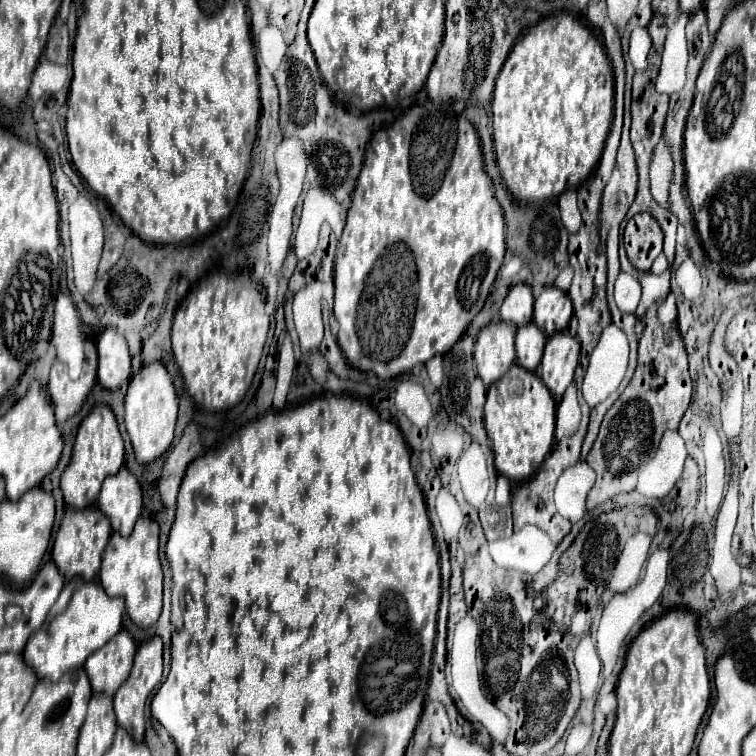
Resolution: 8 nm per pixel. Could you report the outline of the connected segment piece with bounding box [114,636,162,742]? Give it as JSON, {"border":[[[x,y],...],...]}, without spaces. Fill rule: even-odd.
{"border":[[[156,636],[156,638],[148,640],[146,644],[142,644],[138,648],[130,678],[114,694],[114,712],[116,712],[116,718],[118,718],[118,726],[122,726],[136,742],[144,740],[144,732],[146,732],[146,718],[144,718],[146,700],[152,694],[152,690],[158,688],[160,682],[162,682],[162,640]]]}

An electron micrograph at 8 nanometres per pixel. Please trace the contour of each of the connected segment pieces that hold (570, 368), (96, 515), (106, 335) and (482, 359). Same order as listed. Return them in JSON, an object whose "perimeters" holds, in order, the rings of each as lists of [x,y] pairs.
{"perimeters":[[[[566,334],[548,338],[542,356],[542,382],[554,396],[564,396],[574,380],[574,370],[580,360],[580,342]]],[[[88,506],[82,510],[74,508],[66,510],[64,520],[56,532],[54,550],[52,550],[52,560],[60,568],[66,582],[74,578],[82,578],[84,582],[96,580],[102,564],[102,552],[110,540],[110,534],[112,534],[110,522],[106,522],[106,516],[96,506]]],[[[106,328],[96,338],[98,348],[98,382],[106,390],[118,390],[124,382],[130,380],[132,356],[128,344],[116,328]]],[[[504,322],[490,324],[480,330],[474,344],[474,362],[478,376],[486,386],[498,382],[516,362],[514,336],[514,326]]]]}

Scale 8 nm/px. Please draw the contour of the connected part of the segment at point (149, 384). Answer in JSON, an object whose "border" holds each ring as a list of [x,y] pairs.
{"border":[[[160,362],[144,364],[132,376],[124,404],[126,404],[126,430],[130,434],[138,464],[154,462],[172,446],[178,418],[178,396],[166,368]]]}

